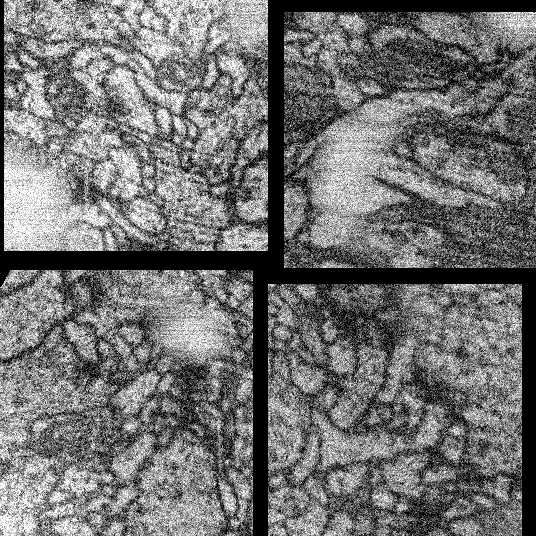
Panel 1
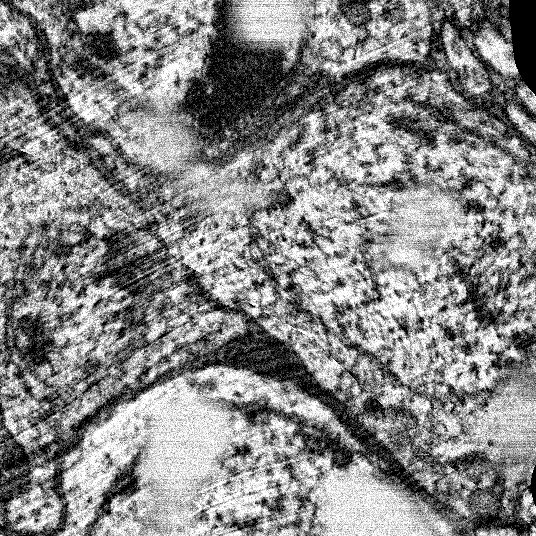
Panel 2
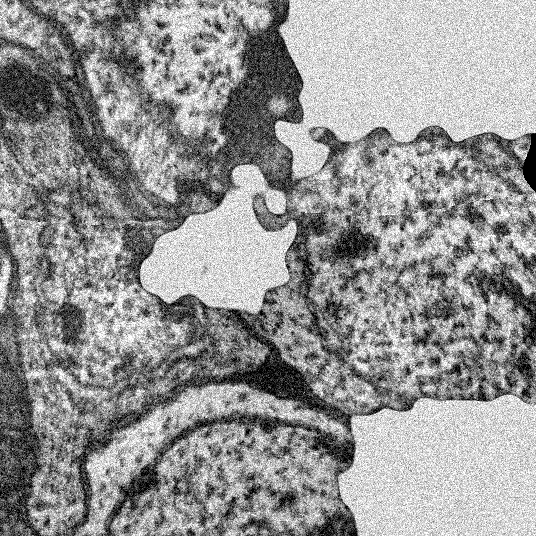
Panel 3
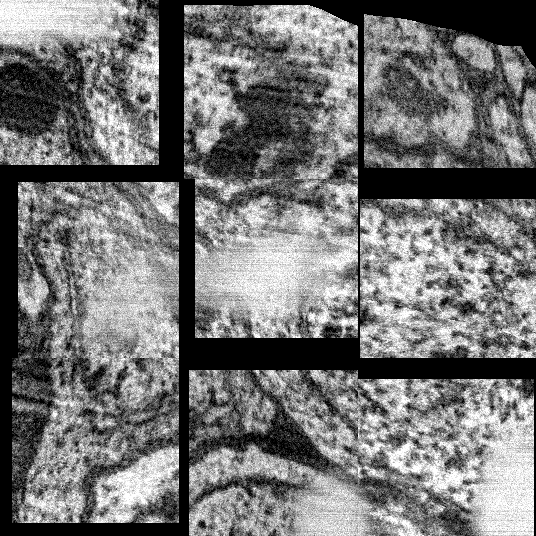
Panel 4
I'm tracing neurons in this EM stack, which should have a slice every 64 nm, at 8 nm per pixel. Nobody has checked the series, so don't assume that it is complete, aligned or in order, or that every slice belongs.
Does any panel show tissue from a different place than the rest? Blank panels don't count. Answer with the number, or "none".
1

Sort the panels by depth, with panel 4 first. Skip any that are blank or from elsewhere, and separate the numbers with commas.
4, 3, 2

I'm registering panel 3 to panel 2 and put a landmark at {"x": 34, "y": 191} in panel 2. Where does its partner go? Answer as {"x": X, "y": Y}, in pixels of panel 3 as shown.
{"x": 24, "y": 181}

